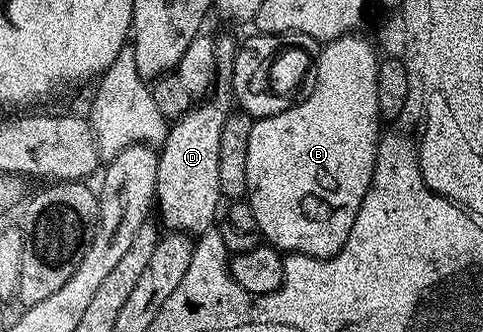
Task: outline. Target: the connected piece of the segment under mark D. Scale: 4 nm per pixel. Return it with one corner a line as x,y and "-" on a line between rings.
228,35
216,39
214,90
207,98
192,105
183,116
175,120
169,126
167,137
159,144
160,160
154,207
158,213
160,210
160,219
168,226
165,228
169,232
187,233
196,237
217,222
218,212
222,207
218,185
218,144
222,134
222,121
226,121
234,99
232,66
237,46
237,40
232,40

